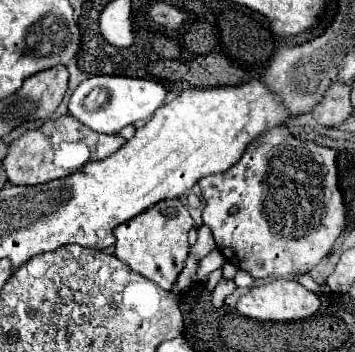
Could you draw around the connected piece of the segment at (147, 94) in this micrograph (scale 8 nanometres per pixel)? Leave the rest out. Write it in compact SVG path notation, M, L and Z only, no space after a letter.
M93 76L79 84L69 100L69 114L81 120L95 132L117 134L123 126L147 120L153 112L163 106L167 90L149 78L127 78L127 76Z

